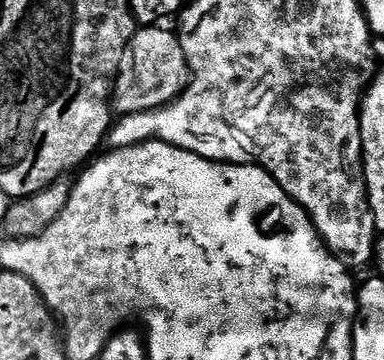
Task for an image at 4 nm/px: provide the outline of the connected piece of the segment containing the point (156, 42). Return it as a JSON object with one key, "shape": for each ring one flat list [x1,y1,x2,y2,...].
{"shape":[[150,24,135,33,128,51,130,79,117,87,112,106,119,115,159,110,174,102,190,86,190,60,187,58,182,39,170,30,161,30,158,24]]}

